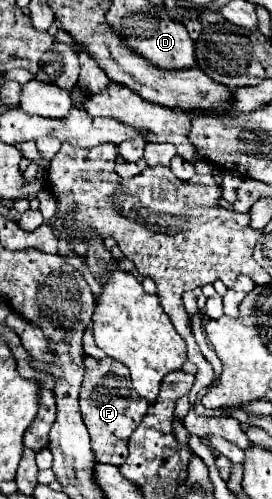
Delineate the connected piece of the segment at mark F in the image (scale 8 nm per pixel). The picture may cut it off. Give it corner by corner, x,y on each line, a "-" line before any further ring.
92,356
84,358
84,382
80,388
80,410
82,410
84,424
92,438
92,450
100,464
120,466
124,458
128,456
128,446
126,446
128,436
132,434
132,430
136,430
136,426
144,418
150,404
144,402
144,398
140,398
132,388
126,392
118,390
118,384
114,380
126,380
126,382
130,380
128,368
122,362
114,358
104,358
104,360
96,360

